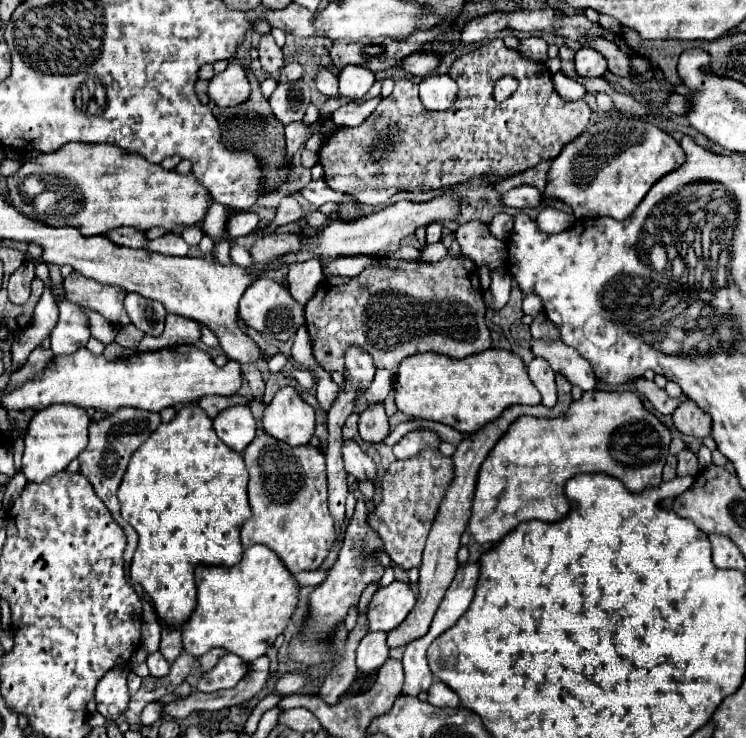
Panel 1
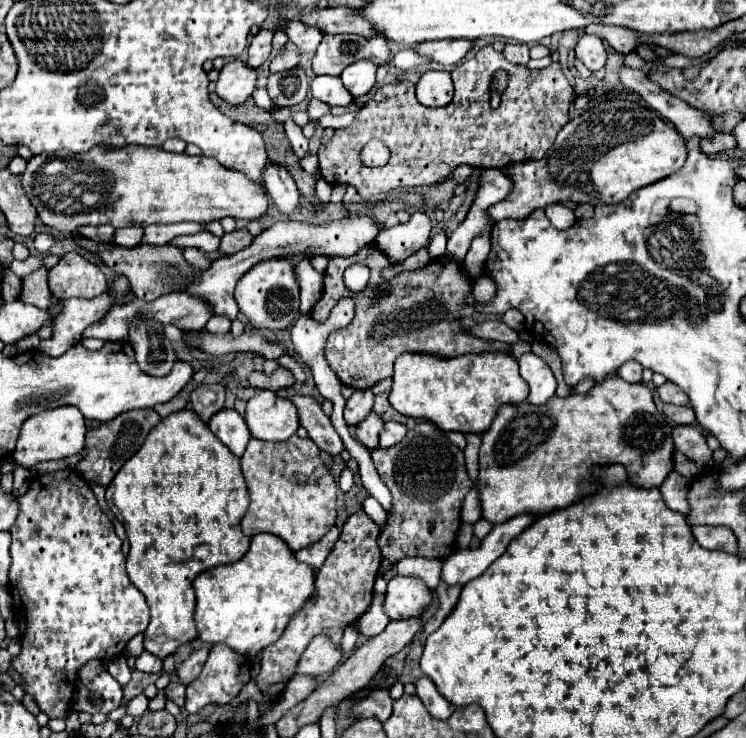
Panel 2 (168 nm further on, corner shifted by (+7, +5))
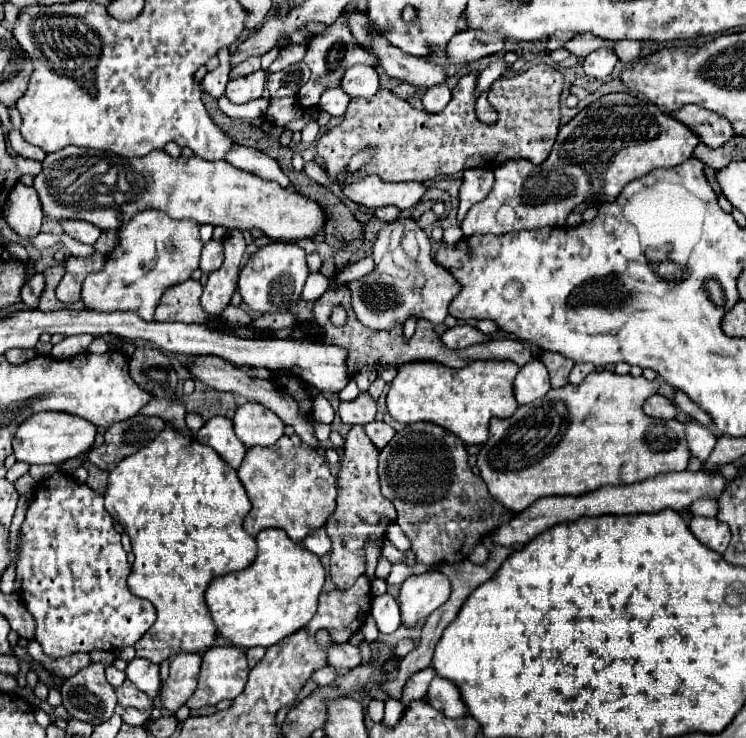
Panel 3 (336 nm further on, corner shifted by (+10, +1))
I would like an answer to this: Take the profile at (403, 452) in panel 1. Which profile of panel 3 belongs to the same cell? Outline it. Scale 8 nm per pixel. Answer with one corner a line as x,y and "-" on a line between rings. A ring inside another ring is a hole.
372,421
372,423
366,423
364,425
364,431
366,431
366,435
370,437
370,441
378,447
378,449
384,449
386,447
386,443
394,437
394,429
388,425
388,423
384,423
384,421

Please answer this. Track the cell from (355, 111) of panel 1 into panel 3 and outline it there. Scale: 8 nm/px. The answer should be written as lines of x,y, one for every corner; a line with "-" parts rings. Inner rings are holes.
310,121
310,123
306,123
304,125
304,129
302,129
302,143
304,145
310,145
310,143
314,143
316,141
316,137
318,137
318,129
320,129
320,125
318,125
318,121

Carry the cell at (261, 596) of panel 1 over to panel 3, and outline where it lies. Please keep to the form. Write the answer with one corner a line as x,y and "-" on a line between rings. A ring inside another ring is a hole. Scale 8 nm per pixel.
262,531
262,535
256,537
256,543
258,543
258,557
250,567
214,579
206,591
206,603
218,627
218,633
224,639
230,639
236,647
244,649
272,647
284,637
296,633
300,627
306,627
306,623
316,613
318,595
322,593
326,579
326,571
320,563
320,557
304,549
300,543
290,543
290,539
282,535
282,531

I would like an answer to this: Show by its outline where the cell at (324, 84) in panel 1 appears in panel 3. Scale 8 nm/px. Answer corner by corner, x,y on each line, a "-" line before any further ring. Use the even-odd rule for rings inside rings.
334,87
334,89
328,89
322,99
320,99
320,109
330,113
332,117
342,117
346,113
346,107
348,107
348,101
350,97
340,89
340,87

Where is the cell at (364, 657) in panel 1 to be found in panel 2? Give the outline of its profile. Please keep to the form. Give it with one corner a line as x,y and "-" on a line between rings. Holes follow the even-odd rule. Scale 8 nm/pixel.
375,593
373,601
369,605
369,611
365,611
365,615
361,615
361,619
359,619
361,639
381,633
387,627
387,623
389,623
389,617
383,613
383,595

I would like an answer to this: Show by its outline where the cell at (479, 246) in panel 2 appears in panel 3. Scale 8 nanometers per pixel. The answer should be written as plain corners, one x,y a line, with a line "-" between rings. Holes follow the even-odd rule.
630,93
604,95
560,129
554,149
542,165
536,167
526,159
498,165
490,195
468,211
460,227
464,235
562,227
576,205
614,201
626,183
656,167
676,167
690,159
698,143
700,139
690,127
646,99
-
550,173
566,179
570,187
554,183

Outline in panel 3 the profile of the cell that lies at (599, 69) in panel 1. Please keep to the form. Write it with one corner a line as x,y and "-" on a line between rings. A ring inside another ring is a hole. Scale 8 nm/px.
598,49
598,51
590,53
582,65
584,65
584,71
588,77
606,79
612,73
616,63
618,63
618,57
612,49

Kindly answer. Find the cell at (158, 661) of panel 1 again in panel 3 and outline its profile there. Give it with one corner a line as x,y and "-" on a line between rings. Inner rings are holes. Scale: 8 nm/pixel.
132,659
126,667
126,677
146,695
150,695
152,699
156,699
158,691
160,691
160,673
158,673
158,665
150,663
146,659

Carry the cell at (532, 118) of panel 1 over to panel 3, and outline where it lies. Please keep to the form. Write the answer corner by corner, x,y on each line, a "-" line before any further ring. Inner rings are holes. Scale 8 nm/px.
536,65
536,67
528,69
526,73
494,81
492,89
490,89
490,101
498,109
498,115
500,115
500,119
494,125
484,125
476,119
474,87
476,87
476,75
474,73
464,75
460,79
460,83
456,85
454,97
448,103
448,107
436,115
422,113
422,111
414,109
408,101
396,97
388,89
380,89
372,99
350,99
350,105
348,105
348,111
346,111
342,123
336,125
334,129
326,131
316,143
316,149
326,163
328,175
336,177
338,173
342,173
346,163
352,159
352,155
356,155
362,149
376,151
374,159
372,159
372,169
362,169
358,173
346,175
344,181
348,181
348,183
362,179
366,175
378,175
382,181
390,181
390,183
392,181
396,181
396,183
398,181
430,183
438,177
456,175
456,173
460,173
464,169
472,169
472,167
496,169
500,163
510,161
510,159
528,159
536,165
546,161
546,157
556,141
556,135
558,135
558,123
560,123
558,101
560,101
560,93
564,87
562,73
558,73
556,69
552,69
548,65

